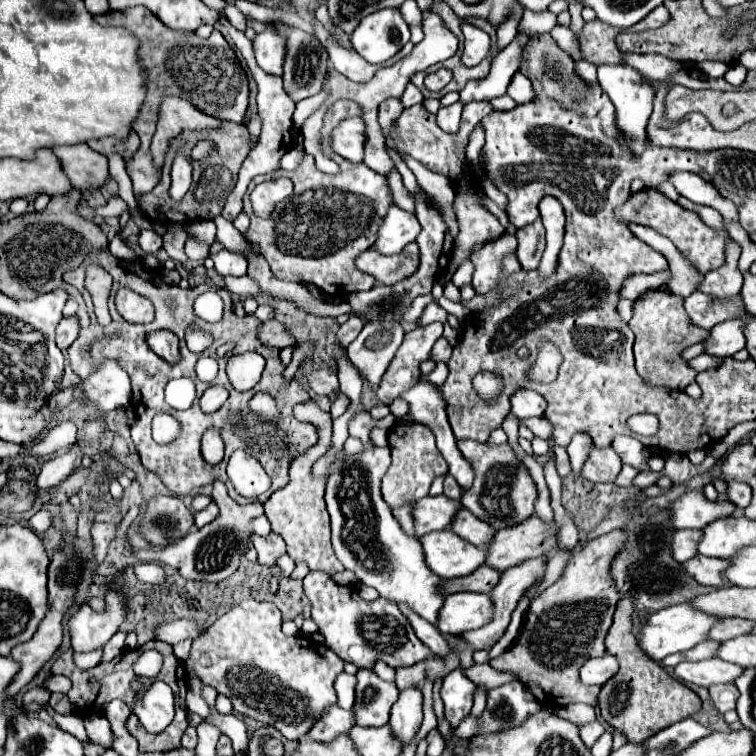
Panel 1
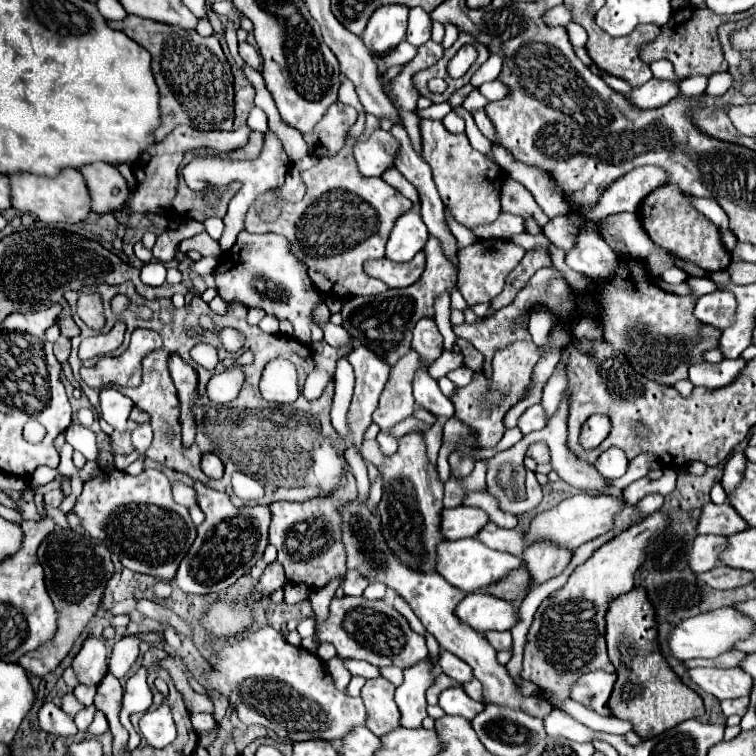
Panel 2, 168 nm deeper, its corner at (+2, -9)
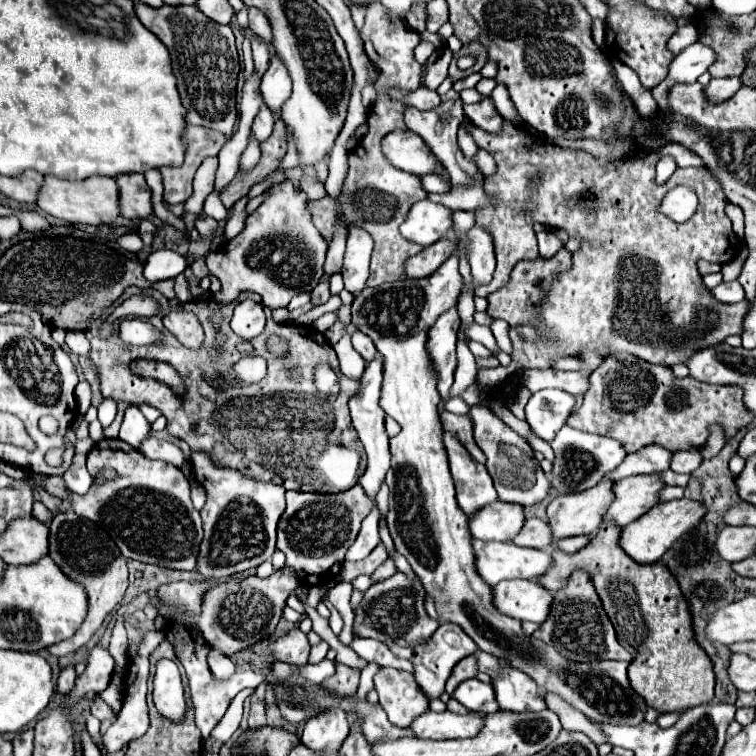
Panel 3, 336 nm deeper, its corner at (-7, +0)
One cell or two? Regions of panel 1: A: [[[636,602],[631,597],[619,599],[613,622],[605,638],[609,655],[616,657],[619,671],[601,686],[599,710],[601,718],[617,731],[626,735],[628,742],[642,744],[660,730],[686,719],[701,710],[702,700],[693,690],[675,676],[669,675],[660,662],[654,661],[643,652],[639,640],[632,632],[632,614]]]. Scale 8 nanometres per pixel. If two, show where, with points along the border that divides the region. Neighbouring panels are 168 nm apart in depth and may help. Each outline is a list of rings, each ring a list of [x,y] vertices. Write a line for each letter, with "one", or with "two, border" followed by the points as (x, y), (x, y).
A: one

